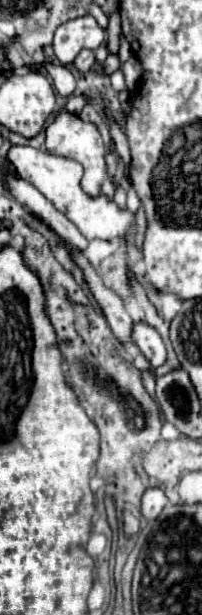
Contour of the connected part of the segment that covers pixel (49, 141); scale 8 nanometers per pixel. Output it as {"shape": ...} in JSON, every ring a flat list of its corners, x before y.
{"shape":[[58,113,56,119,46,127,46,149,54,155,60,157,70,157,74,161,78,161,84,167,84,177,82,177,82,189,86,195,90,197,98,197,100,185,104,181,104,173,106,171,98,171,98,153,96,153,96,141,98,141,98,131,94,129,94,125,84,123,78,115,74,113]]}

